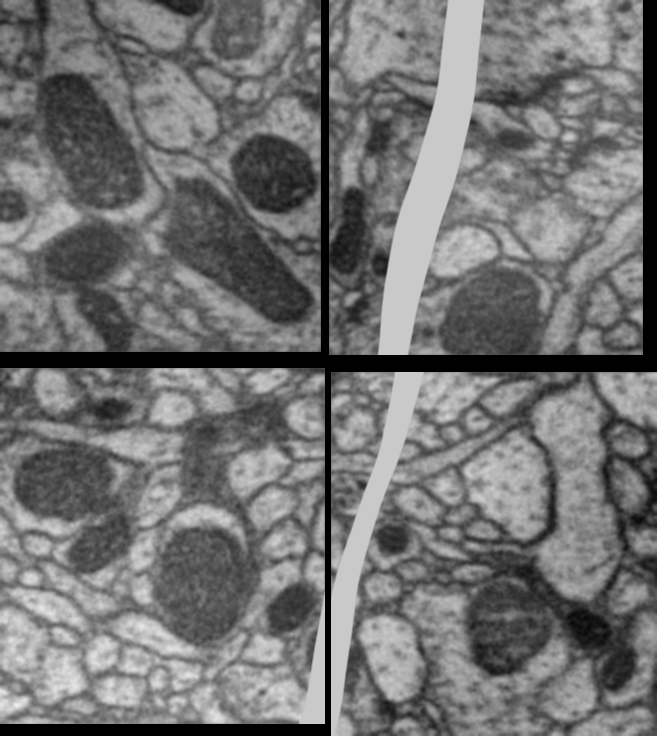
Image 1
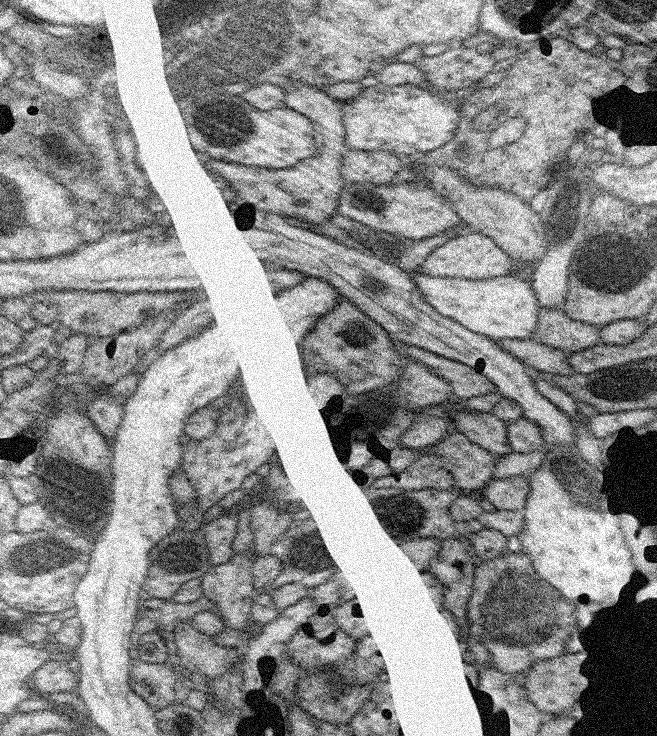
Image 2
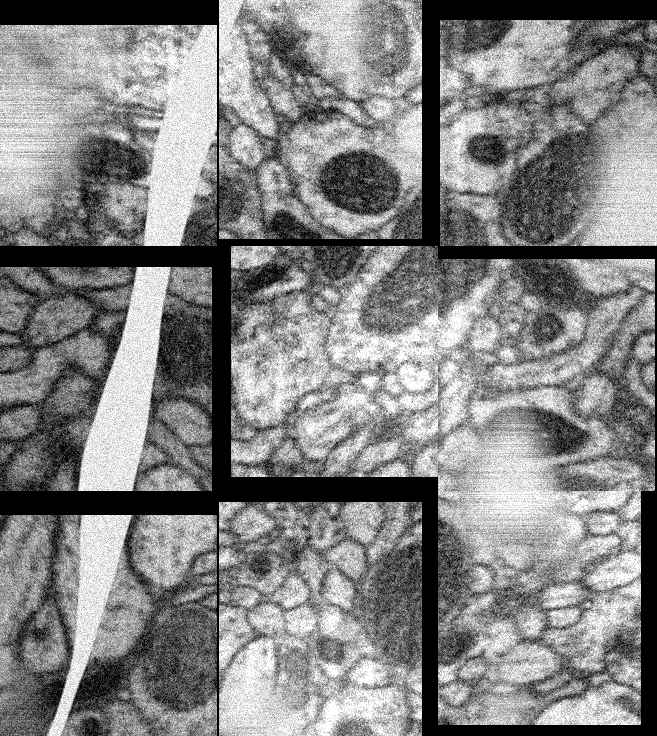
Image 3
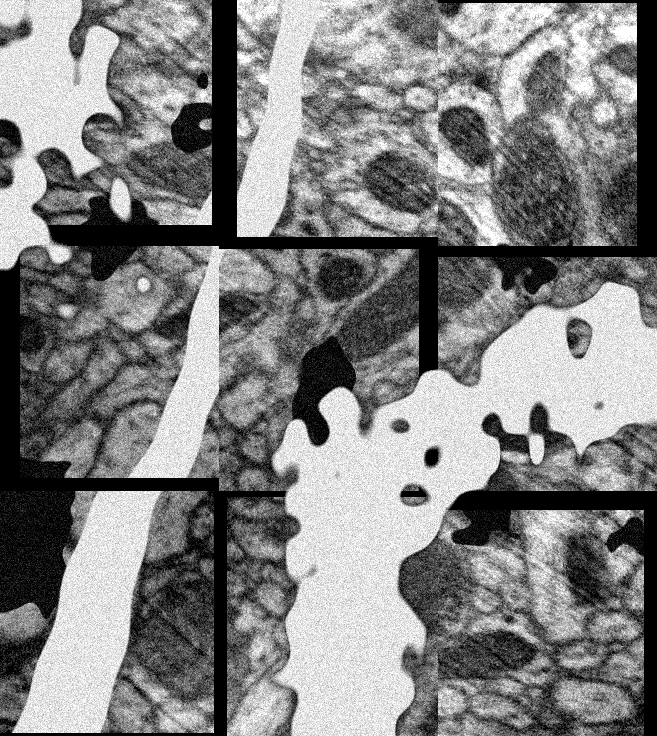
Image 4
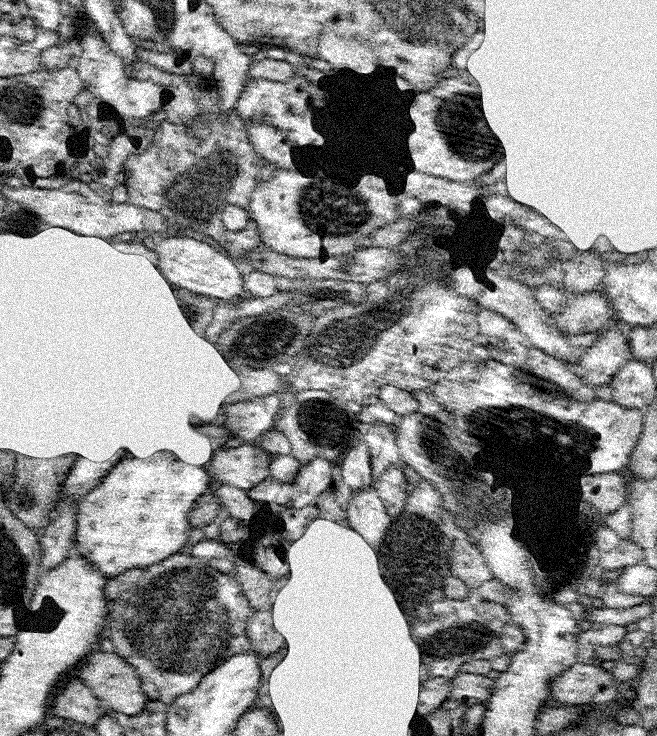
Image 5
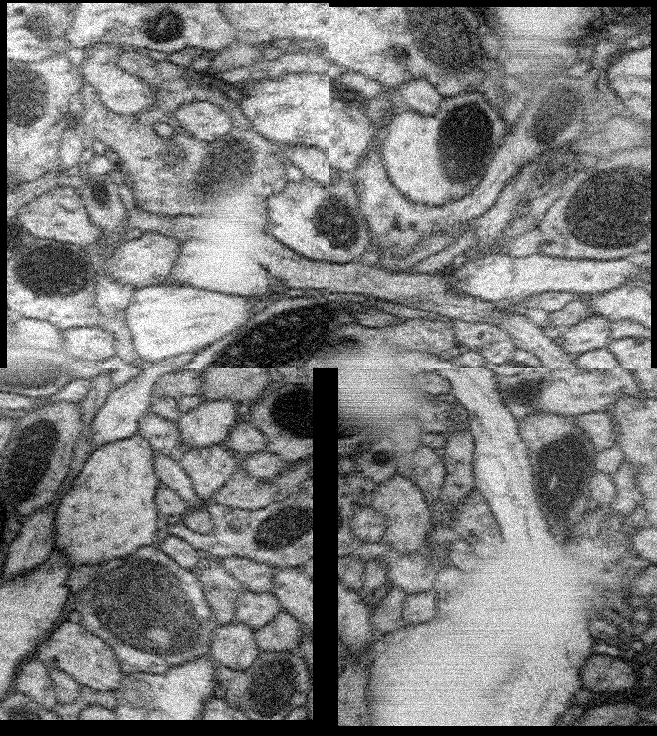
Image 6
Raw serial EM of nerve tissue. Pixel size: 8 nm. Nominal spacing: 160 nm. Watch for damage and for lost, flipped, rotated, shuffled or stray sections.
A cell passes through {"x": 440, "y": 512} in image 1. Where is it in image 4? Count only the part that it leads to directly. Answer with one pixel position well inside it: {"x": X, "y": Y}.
{"x": 254, "y": 481}

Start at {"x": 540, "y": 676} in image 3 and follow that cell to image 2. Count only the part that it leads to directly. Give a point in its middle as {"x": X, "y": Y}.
{"x": 56, "y": 677}

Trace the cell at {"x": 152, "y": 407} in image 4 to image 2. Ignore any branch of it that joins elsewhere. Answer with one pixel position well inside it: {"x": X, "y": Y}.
{"x": 570, "y": 537}

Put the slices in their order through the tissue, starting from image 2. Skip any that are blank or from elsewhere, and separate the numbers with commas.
2, 6, 5, 4, 3, 1

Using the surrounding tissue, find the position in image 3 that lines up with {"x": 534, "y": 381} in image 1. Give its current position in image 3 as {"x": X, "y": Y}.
{"x": 156, "y": 404}

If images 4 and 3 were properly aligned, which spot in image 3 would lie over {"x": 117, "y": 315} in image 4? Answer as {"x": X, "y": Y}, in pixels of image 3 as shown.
{"x": 81, "y": 367}

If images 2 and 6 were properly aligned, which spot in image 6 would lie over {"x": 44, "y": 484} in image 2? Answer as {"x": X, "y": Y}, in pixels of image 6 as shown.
{"x": 584, "y": 444}

